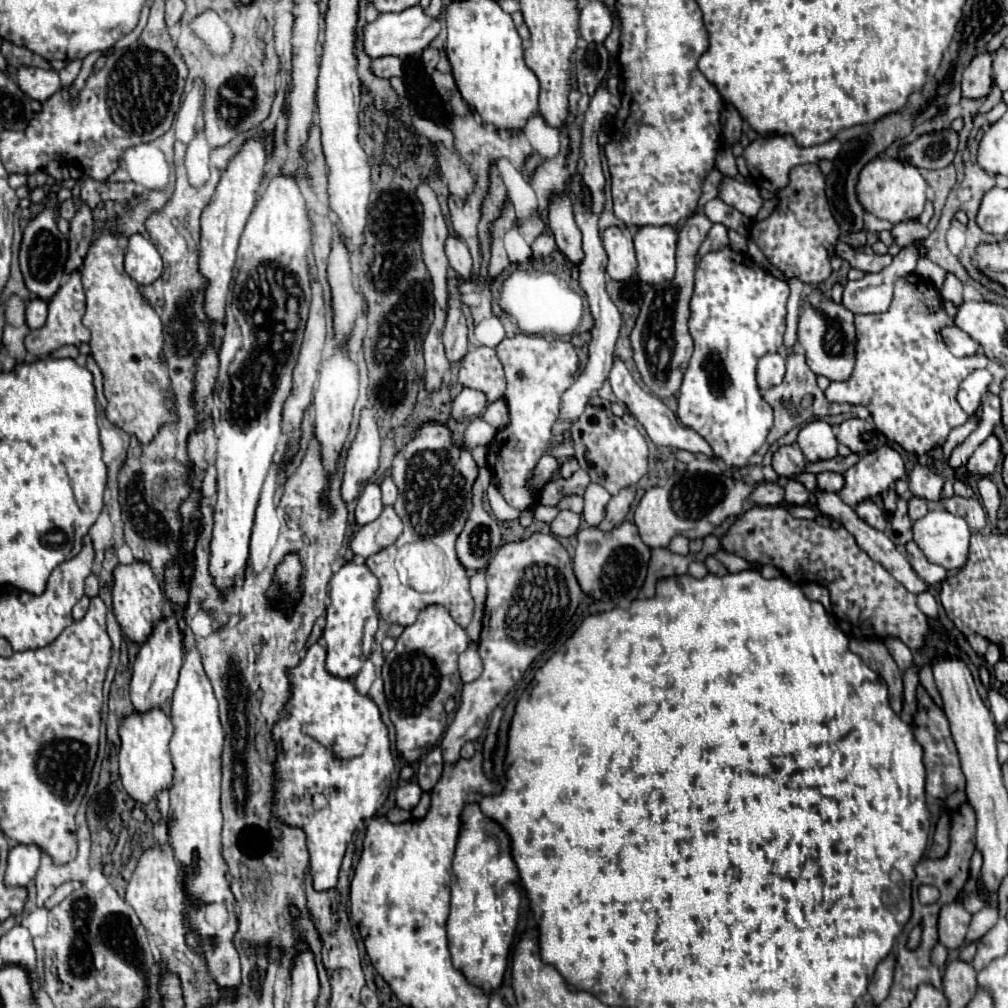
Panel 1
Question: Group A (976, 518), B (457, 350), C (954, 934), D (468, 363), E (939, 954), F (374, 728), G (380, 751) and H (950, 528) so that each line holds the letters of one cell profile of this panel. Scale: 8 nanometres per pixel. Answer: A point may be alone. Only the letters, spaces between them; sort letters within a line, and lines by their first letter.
A
B
C
D
E
F G
H

